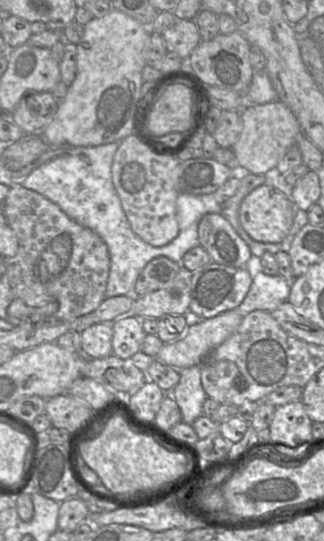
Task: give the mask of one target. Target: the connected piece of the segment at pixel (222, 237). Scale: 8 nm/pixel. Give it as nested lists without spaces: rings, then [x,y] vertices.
[[[207,213],[198,225],[200,245],[215,263],[246,267],[252,258],[249,246],[234,230],[223,213]]]

